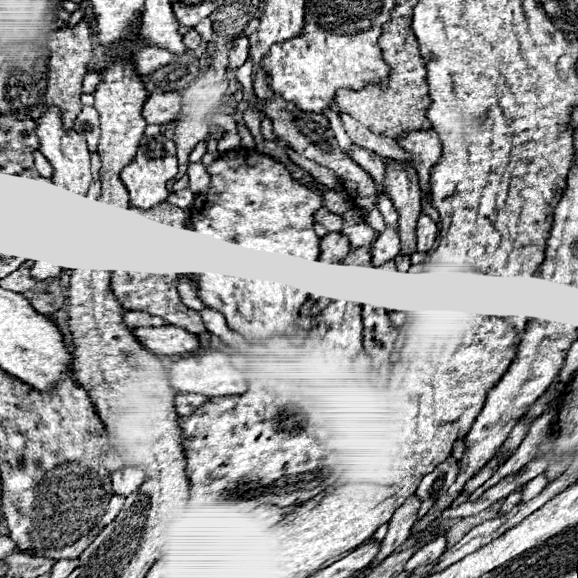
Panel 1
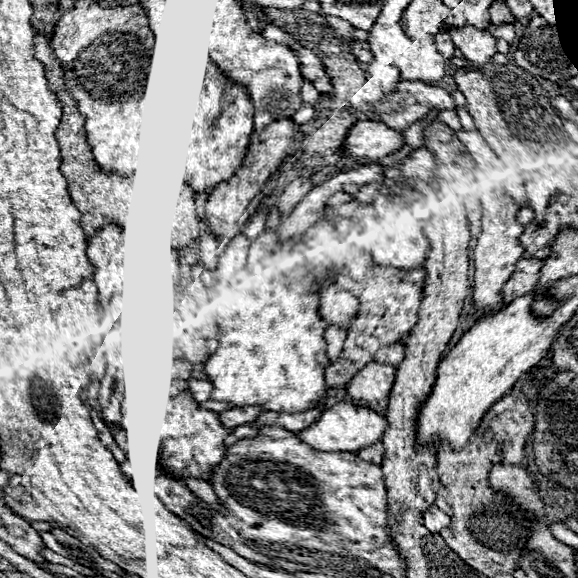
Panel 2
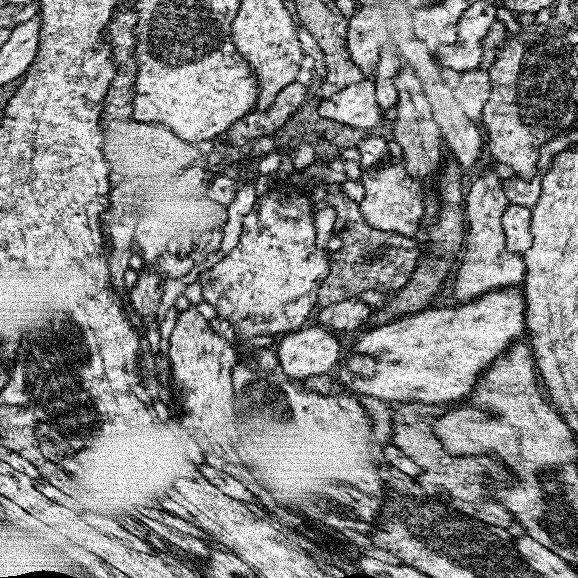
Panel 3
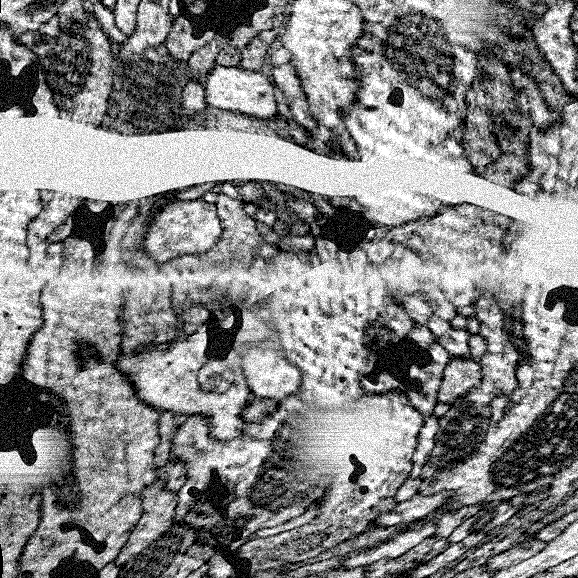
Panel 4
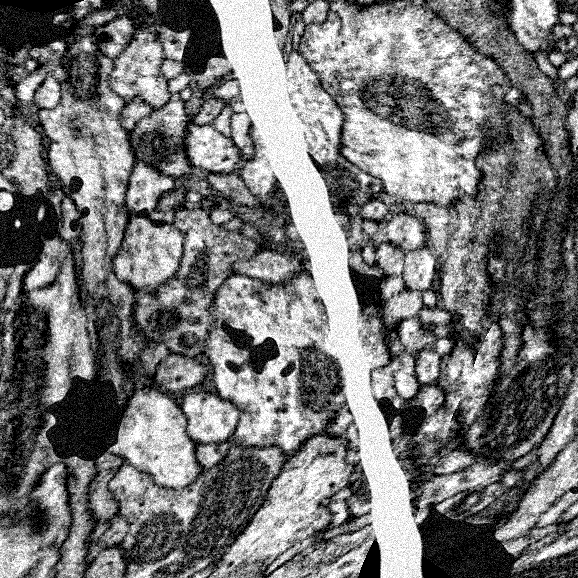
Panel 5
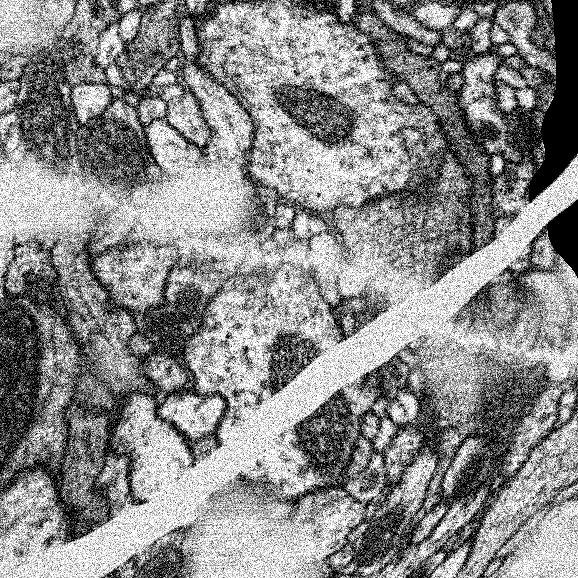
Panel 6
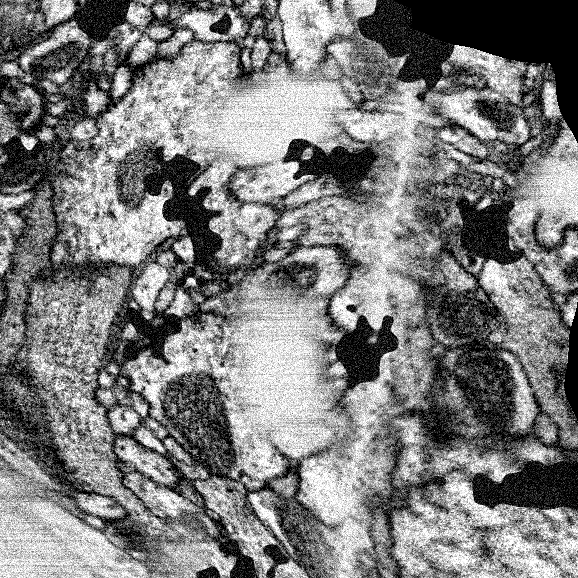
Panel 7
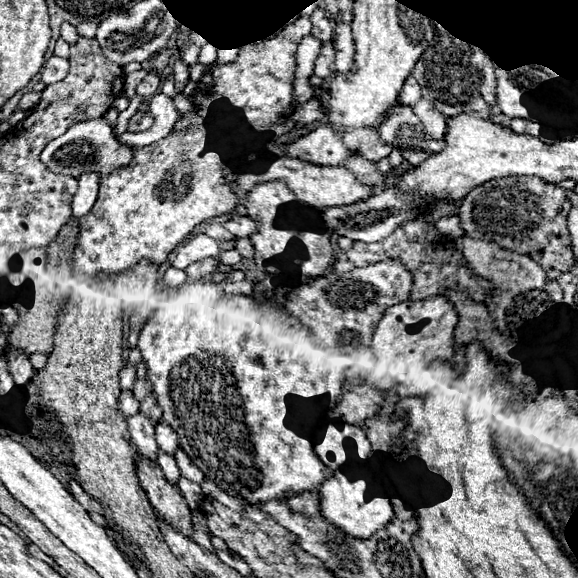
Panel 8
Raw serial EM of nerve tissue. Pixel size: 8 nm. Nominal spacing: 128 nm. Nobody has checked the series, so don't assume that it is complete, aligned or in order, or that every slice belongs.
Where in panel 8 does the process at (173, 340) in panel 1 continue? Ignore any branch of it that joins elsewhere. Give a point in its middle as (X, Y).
(363, 402)

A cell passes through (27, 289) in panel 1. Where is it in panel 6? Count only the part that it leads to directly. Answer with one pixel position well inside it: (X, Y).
(33, 271)

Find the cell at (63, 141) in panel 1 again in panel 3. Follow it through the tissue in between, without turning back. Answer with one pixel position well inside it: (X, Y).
(486, 267)

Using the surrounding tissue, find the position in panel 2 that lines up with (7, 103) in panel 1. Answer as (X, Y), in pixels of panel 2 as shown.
(558, 141)

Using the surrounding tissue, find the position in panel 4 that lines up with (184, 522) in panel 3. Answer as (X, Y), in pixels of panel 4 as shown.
(404, 566)

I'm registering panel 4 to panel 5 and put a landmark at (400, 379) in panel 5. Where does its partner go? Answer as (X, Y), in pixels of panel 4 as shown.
(442, 365)

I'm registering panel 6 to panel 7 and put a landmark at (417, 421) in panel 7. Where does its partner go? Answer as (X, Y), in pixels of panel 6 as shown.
(77, 394)

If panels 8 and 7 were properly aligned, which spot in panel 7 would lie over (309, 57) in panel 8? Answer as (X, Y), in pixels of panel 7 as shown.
(251, 57)

